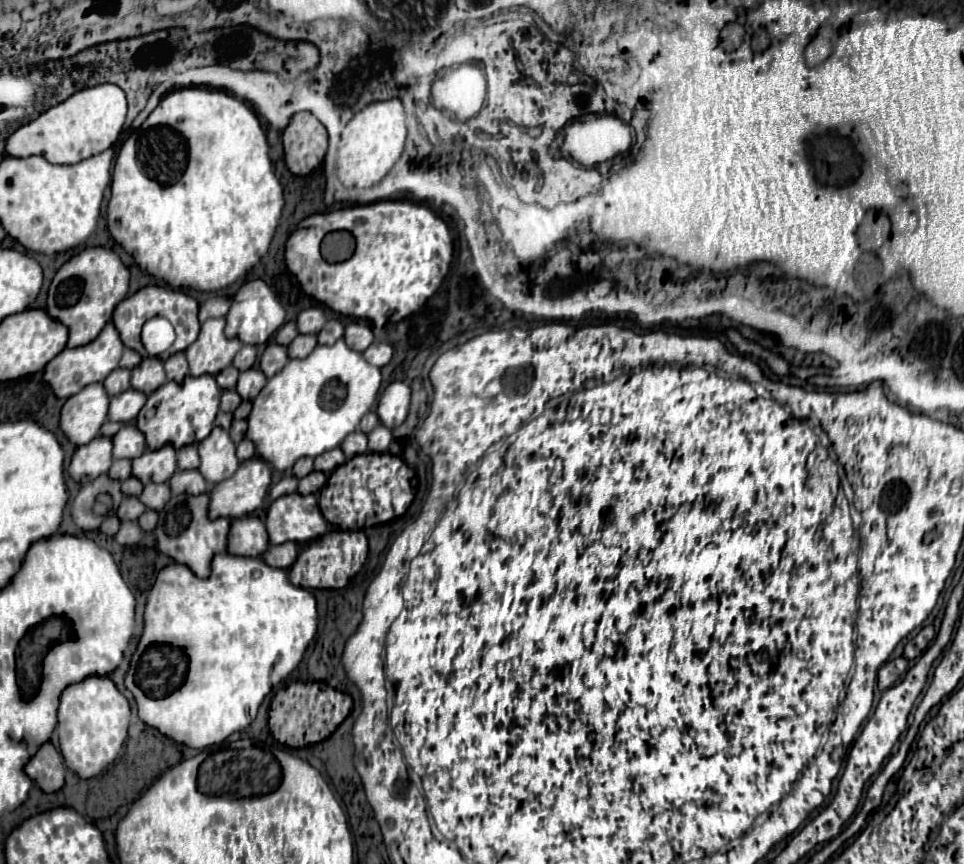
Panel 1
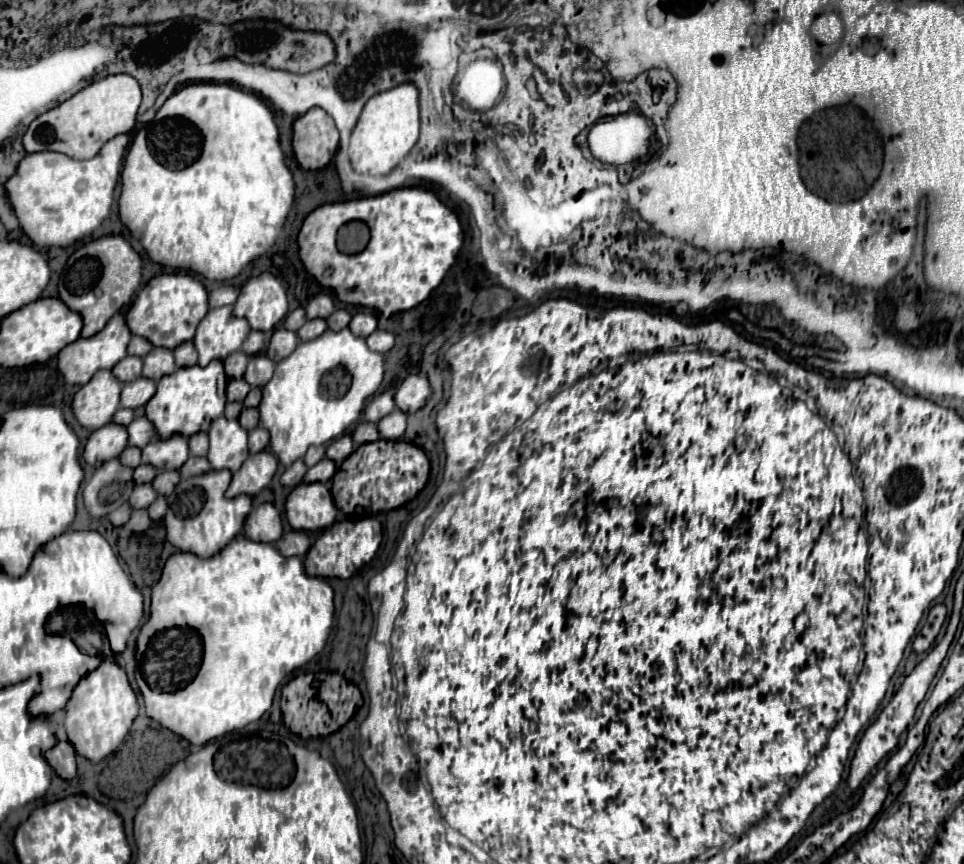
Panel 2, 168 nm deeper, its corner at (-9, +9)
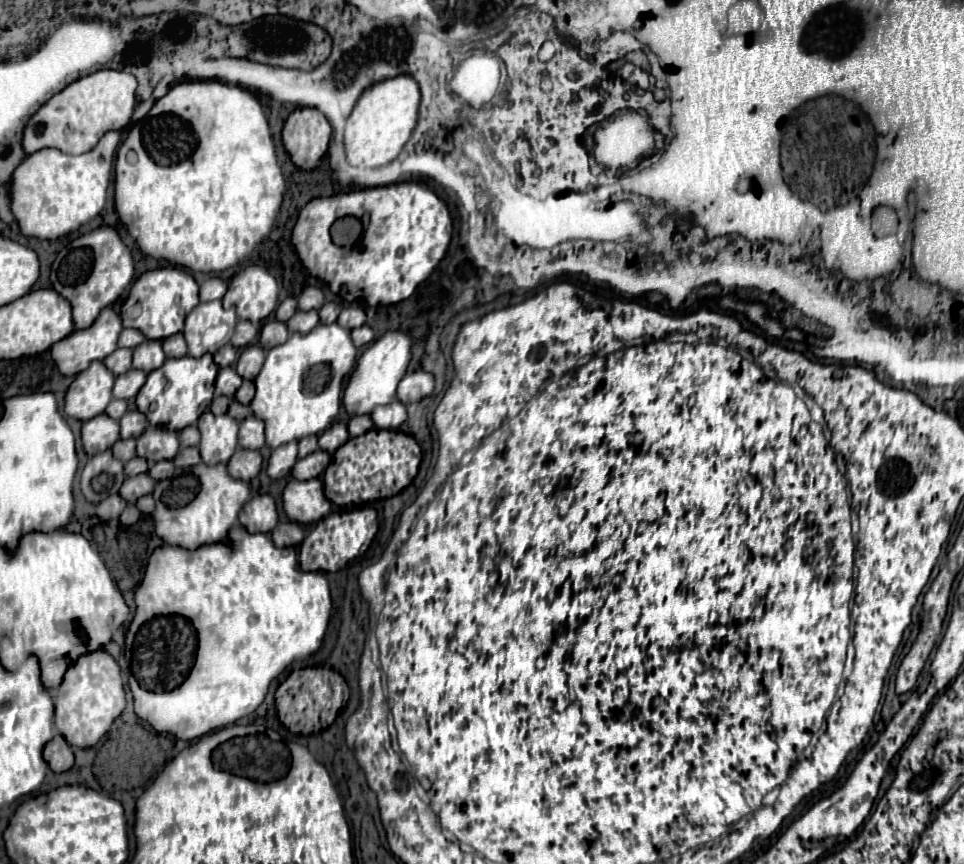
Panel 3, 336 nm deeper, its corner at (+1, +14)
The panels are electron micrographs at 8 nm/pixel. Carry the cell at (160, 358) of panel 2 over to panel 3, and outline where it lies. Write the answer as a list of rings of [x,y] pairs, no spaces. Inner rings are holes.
[[[144,340],[138,348],[134,348],[134,362],[132,366],[138,370],[144,370],[146,374],[160,368],[164,364],[166,356],[162,350],[160,340]]]

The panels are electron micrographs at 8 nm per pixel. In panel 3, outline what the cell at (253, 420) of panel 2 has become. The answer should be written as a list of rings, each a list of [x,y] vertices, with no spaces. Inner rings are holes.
[[[236,400],[230,404],[230,408],[228,408],[228,414],[230,414],[234,420],[238,420],[238,422],[246,420],[248,416],[252,416],[250,408],[248,408],[248,406],[244,406],[244,404],[238,404]]]

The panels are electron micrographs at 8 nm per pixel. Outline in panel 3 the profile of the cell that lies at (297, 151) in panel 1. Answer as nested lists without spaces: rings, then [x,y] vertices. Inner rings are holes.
[[[296,108],[282,130],[284,148],[302,170],[318,166],[328,150],[330,122],[316,108]]]

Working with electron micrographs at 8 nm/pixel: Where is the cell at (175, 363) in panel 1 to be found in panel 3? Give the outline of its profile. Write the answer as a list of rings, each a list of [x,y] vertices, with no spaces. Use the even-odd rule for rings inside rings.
[[[174,334],[174,336],[166,338],[166,340],[162,340],[162,346],[164,346],[166,358],[182,358],[182,356],[186,356],[186,342],[184,342],[182,334]]]

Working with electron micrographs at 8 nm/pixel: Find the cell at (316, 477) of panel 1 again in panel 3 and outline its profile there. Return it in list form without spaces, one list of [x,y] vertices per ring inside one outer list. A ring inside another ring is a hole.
[[[316,450],[312,452],[310,456],[298,460],[292,468],[292,476],[296,480],[310,480],[310,478],[318,478],[326,464],[330,464],[330,454],[328,452],[322,452],[322,450]]]

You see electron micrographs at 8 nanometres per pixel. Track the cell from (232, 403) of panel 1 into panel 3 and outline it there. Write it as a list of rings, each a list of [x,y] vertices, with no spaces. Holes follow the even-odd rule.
[[[222,368],[218,372],[218,378],[216,378],[216,394],[222,394],[222,396],[230,396],[234,398],[234,392],[240,388],[242,384],[242,378],[234,372],[234,368]]]

